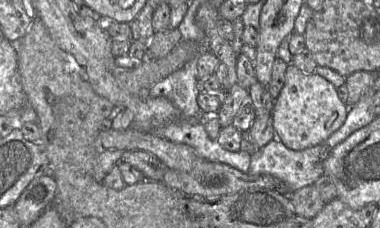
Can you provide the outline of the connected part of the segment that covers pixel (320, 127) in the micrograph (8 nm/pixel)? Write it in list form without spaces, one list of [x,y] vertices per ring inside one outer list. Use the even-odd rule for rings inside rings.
[[[292,63],[287,66],[285,85],[274,102],[272,124],[279,139],[292,150],[303,150],[327,140],[345,122],[348,106],[337,94],[337,88],[322,76],[306,74]]]

